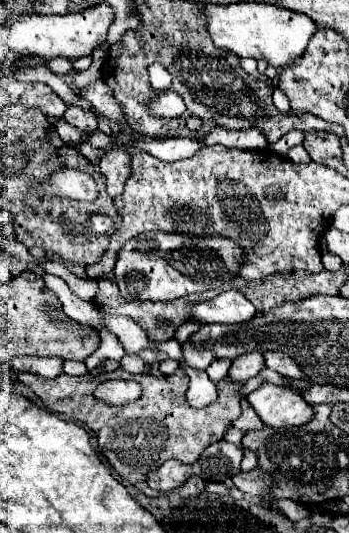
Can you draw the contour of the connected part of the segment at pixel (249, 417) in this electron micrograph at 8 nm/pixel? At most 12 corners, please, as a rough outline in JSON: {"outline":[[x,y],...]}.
{"outline":[[241,399],[241,417],[233,425],[241,431],[261,429],[263,421],[249,405]]}

